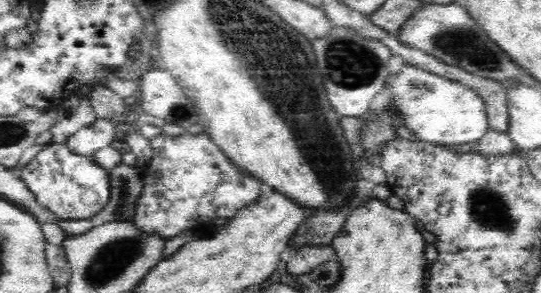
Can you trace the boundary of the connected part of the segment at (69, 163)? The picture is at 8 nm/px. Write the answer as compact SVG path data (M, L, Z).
M66 143L43 145L17 177L36 201L58 220L86 220L97 216L111 200L111 173L93 160L92 155L76 153Z

